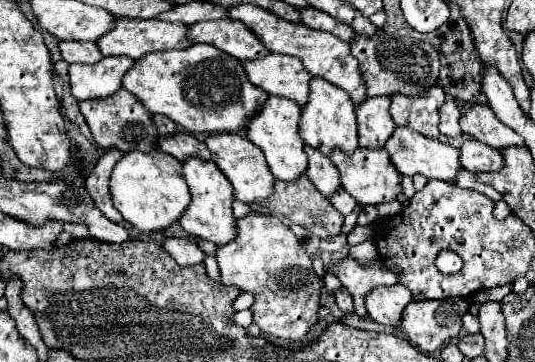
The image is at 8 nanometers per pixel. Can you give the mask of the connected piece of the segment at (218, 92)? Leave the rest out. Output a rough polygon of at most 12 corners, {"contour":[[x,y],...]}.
{"contour":[[203,43],[123,77],[189,133],[241,133],[267,99]]}

